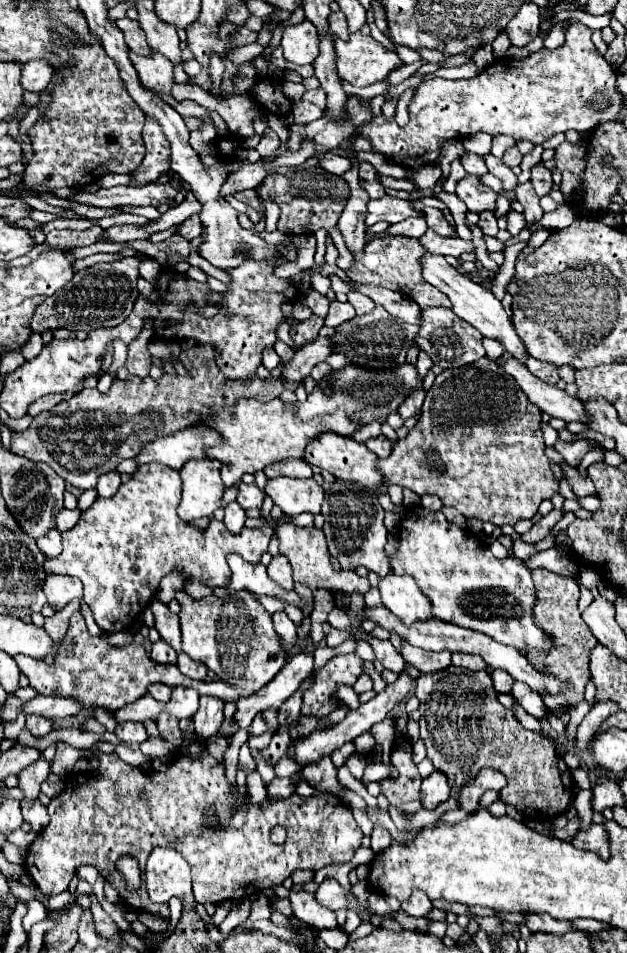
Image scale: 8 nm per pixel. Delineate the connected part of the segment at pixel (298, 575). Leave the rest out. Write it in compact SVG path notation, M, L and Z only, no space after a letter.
M281 524L275 530L275 534L277 534L277 540L279 540L279 554L283 554L289 560L289 564L293 568L293 580L295 582L301 582L309 588L325 588L329 592L347 592L347 594L353 594L353 592L365 594L369 590L369 580L367 578L361 578L351 570L343 572L343 570L335 570L331 566L325 534L319 528L315 528L315 526L301 528L301 526L295 526L295 524Z

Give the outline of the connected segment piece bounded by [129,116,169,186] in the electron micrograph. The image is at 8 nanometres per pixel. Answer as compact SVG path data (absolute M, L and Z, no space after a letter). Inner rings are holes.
M149 116L143 128L143 142L145 142L145 158L137 170L131 172L129 186L145 186L155 182L161 174L169 172L169 142L165 142L161 126L153 122Z

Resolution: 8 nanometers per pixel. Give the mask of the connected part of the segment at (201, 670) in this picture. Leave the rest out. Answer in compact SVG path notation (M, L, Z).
M179 658L179 660L177 660L177 668L179 668L185 676L189 676L189 678L193 678L193 680L205 680L205 678L207 678L207 668L205 668L203 664L191 660L191 658Z

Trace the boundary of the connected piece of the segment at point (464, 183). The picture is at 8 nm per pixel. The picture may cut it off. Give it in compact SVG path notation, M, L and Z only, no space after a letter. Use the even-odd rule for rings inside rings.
M467 174L463 180L457 182L455 194L467 204L469 212L477 212L477 214L481 214L483 210L493 210L497 200L497 194L489 186L485 186L479 180L479 176L473 174Z

